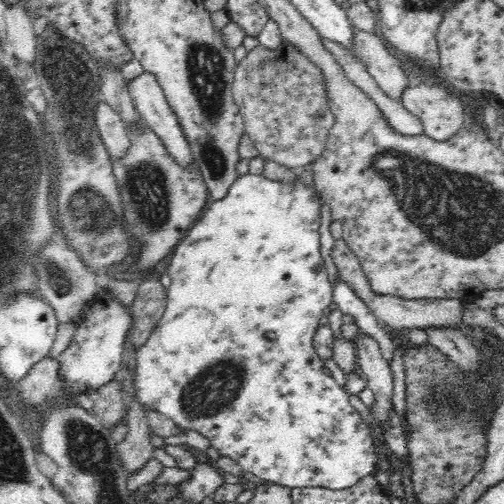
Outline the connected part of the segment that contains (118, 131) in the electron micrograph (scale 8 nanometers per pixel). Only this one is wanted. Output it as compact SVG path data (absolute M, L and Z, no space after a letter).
M101 100L93 106L93 119L108 155L111 158L123 156L129 147L129 138L125 129L127 123L108 103Z

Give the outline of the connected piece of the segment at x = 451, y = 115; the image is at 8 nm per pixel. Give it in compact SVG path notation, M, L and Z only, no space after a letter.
M412 83L402 92L402 106L418 117L425 135L437 141L454 136L465 122L461 98L443 86Z

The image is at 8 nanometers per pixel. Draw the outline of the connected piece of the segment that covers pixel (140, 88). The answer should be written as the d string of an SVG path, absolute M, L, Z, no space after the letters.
M142 72L127 80L127 92L134 101L135 109L146 123L153 128L165 141L169 152L183 165L194 163L186 137L177 121L177 116L166 101L164 92L155 76L149 72Z

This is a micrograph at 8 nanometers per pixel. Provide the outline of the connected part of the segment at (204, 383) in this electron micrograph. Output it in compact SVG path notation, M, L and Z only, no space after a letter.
M292 169L296 177L288 181L282 181L280 176L271 178L263 174L238 174L222 198L208 201L208 208L204 207L198 222L186 231L186 236L174 247L174 254L168 266L171 285L167 289L167 305L150 338L132 352L133 378L138 389L137 397L148 410L169 416L182 429L198 431L211 441L211 446L218 450L220 455L232 457L242 472L250 472L260 480L290 488L324 487L340 490L354 486L361 478L373 472L376 466L376 449L368 425L350 405L344 389L334 384L334 380L322 380L323 361L312 345L314 331L320 324L320 319L334 306L333 286L328 281L320 251L318 230L322 222L322 199L312 186L304 184L304 178L298 176L300 169Z

